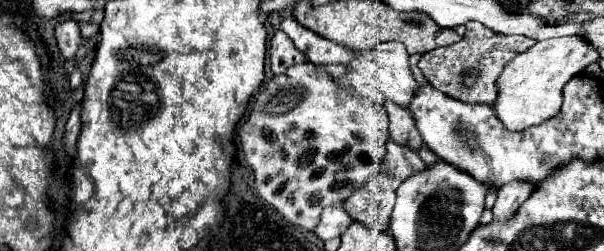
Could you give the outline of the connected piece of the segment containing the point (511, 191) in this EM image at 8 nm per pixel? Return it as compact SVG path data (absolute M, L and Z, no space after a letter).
M508 182L504 184L500 190L498 190L498 198L496 198L496 204L492 208L492 214L494 214L494 220L498 222L504 222L508 218L512 218L520 204L530 198L532 194L532 186L526 184L526 182Z

